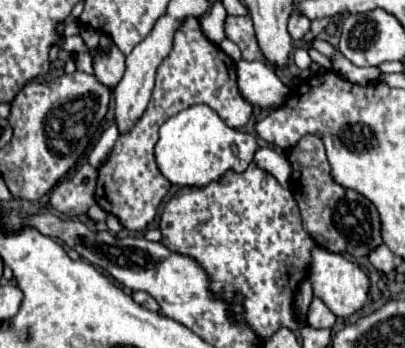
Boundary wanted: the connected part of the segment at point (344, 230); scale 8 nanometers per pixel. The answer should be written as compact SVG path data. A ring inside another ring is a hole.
M305 135L289 153L291 173L291 191L299 203L303 217L303 229L315 239L319 247L325 247L333 253L349 253L351 257L367 257L375 247L383 243L381 239L381 221L377 207L353 189L345 189L331 177L331 167L325 157L325 147L319 137Z

